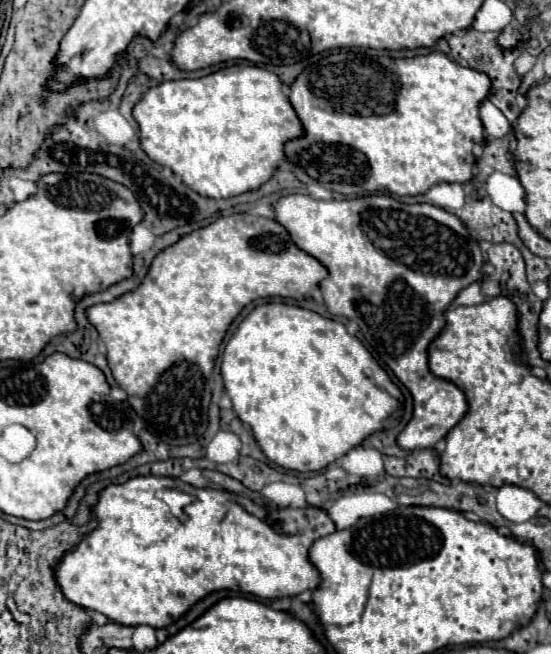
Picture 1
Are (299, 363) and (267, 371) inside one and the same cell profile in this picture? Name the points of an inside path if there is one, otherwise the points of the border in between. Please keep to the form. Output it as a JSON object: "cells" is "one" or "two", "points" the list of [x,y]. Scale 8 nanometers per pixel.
{"cells":"one","points":[[268,378]]}

